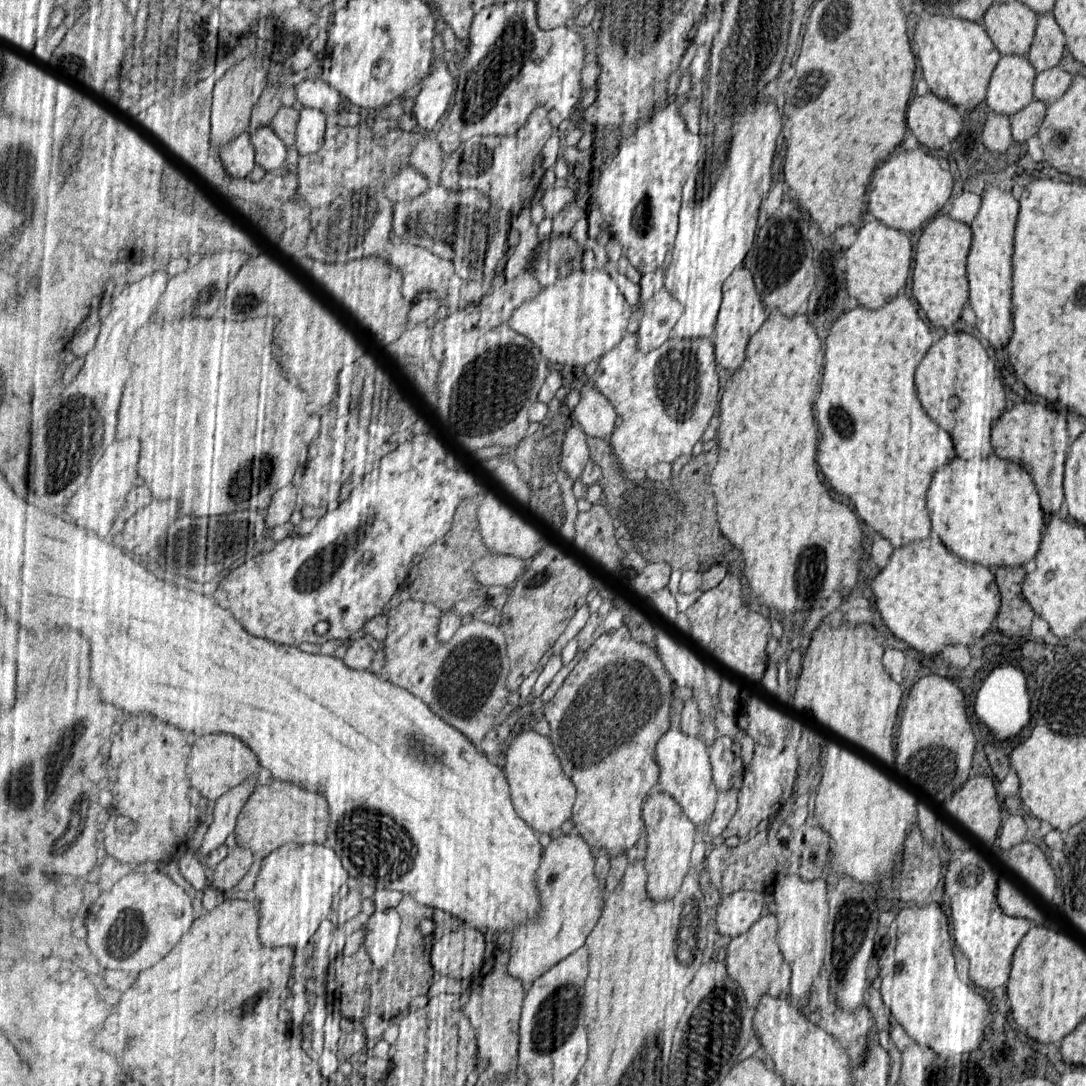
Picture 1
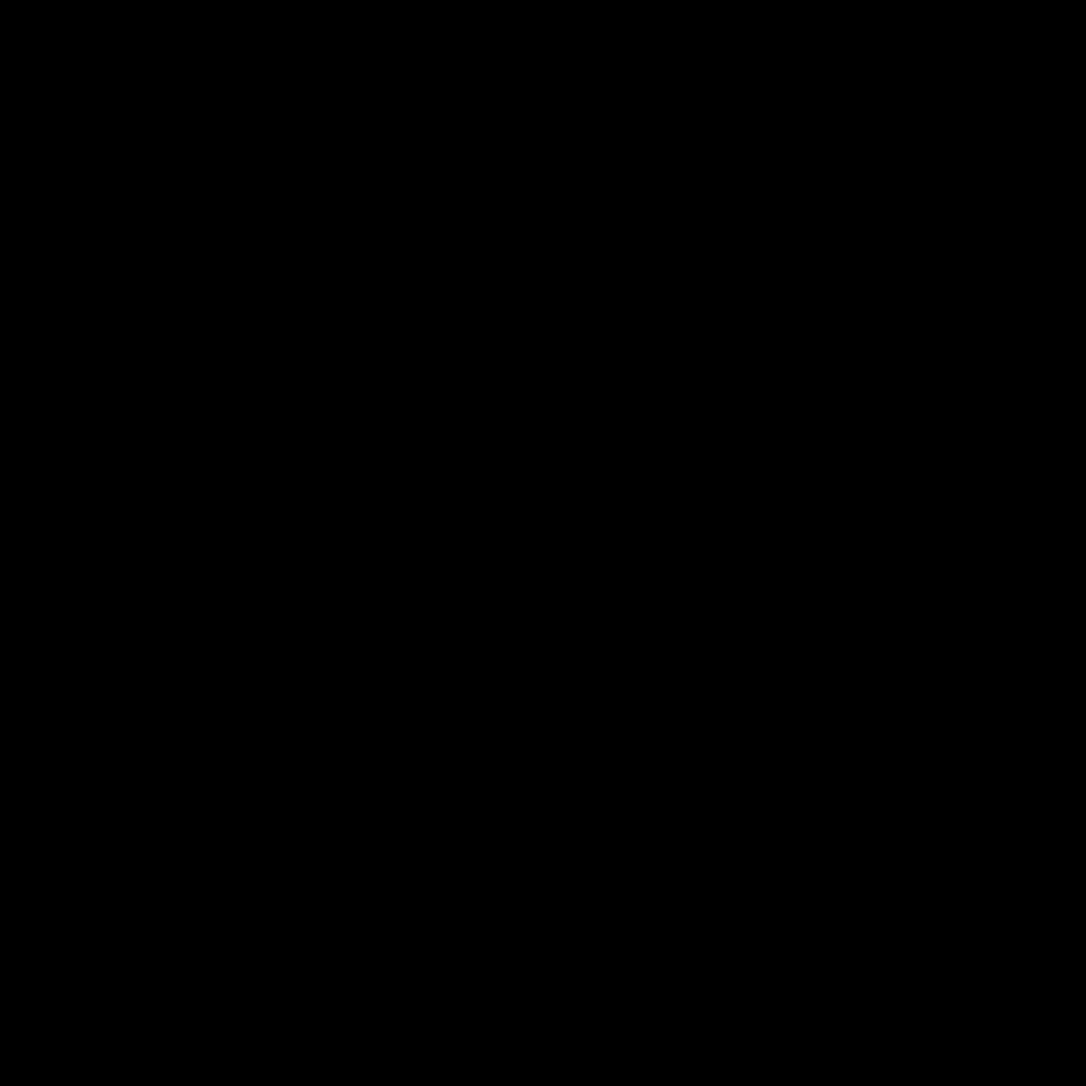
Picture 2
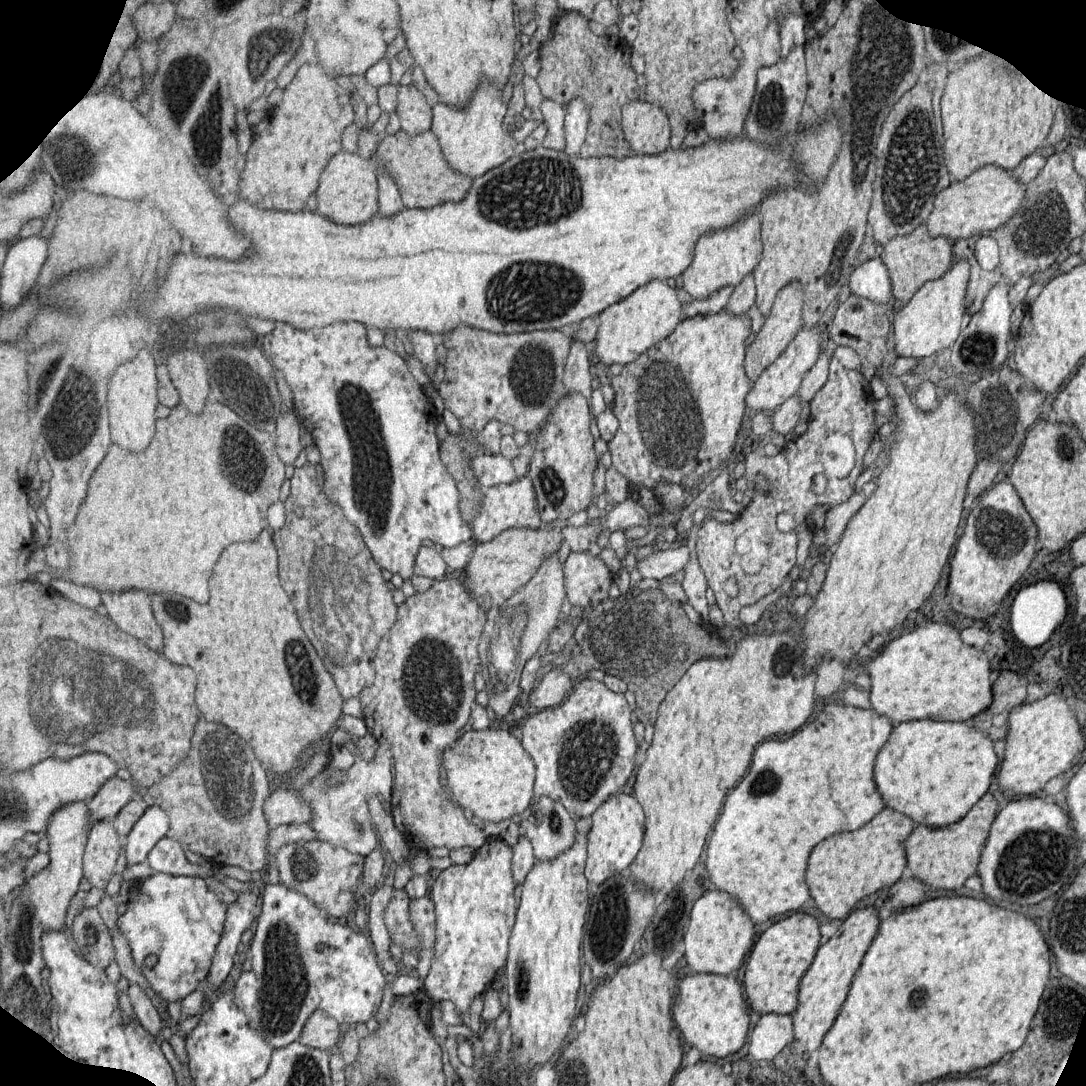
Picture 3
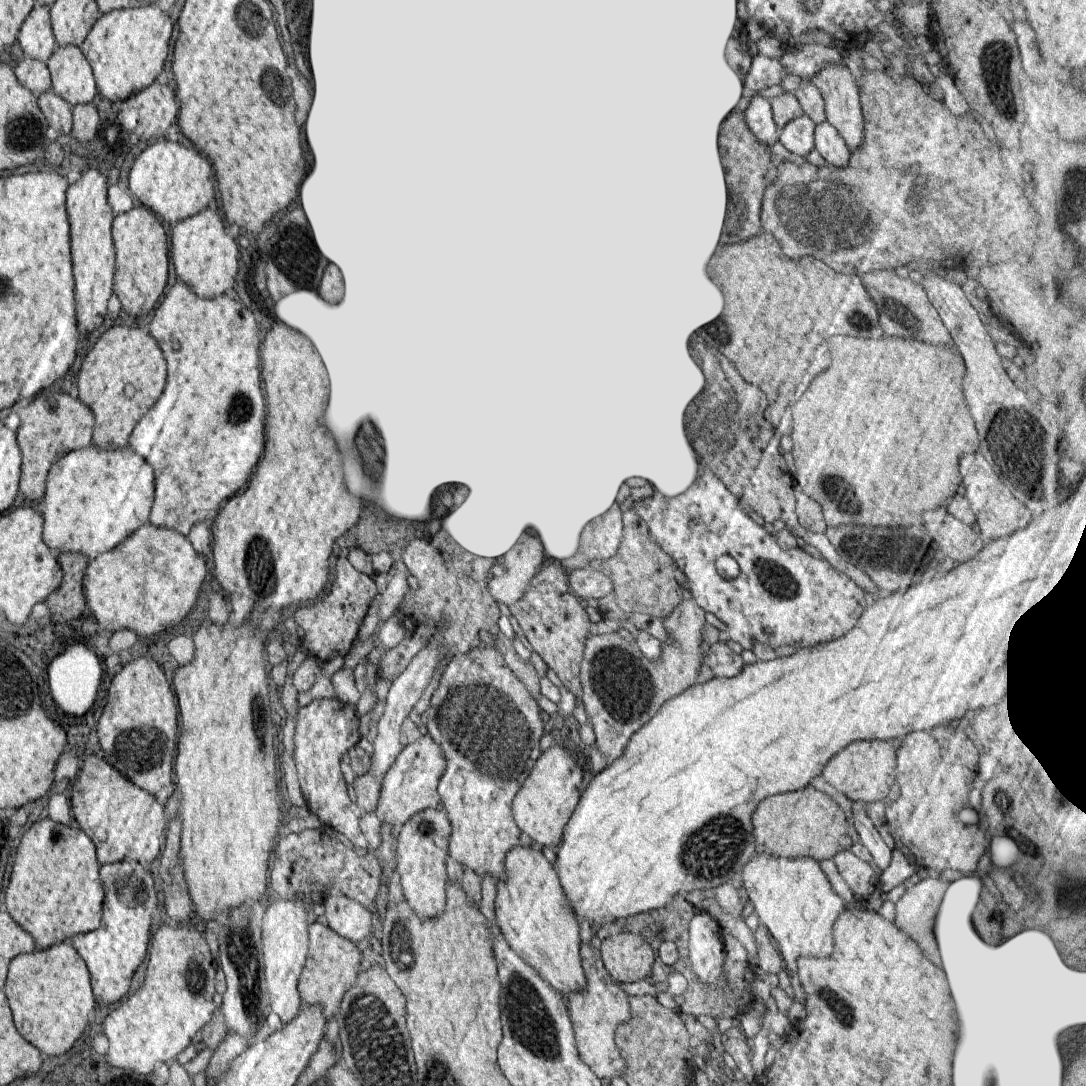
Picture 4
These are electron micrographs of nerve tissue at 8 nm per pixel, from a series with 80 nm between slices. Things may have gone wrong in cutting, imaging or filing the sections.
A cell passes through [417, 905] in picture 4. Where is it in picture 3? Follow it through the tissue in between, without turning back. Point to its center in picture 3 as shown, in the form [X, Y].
[780, 324]

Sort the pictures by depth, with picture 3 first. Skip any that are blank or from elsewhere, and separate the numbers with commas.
3, 1, 4

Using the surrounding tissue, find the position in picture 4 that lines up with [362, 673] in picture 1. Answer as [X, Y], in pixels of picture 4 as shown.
[728, 679]

